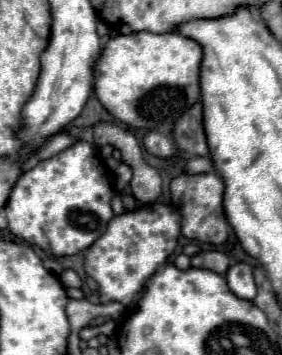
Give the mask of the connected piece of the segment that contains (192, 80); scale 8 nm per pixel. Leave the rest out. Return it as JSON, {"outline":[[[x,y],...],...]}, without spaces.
{"outline":[[[151,31],[117,35],[109,39],[95,63],[97,99],[115,119],[131,127],[169,127],[199,101],[201,59],[201,45],[175,31],[163,35]]]}

